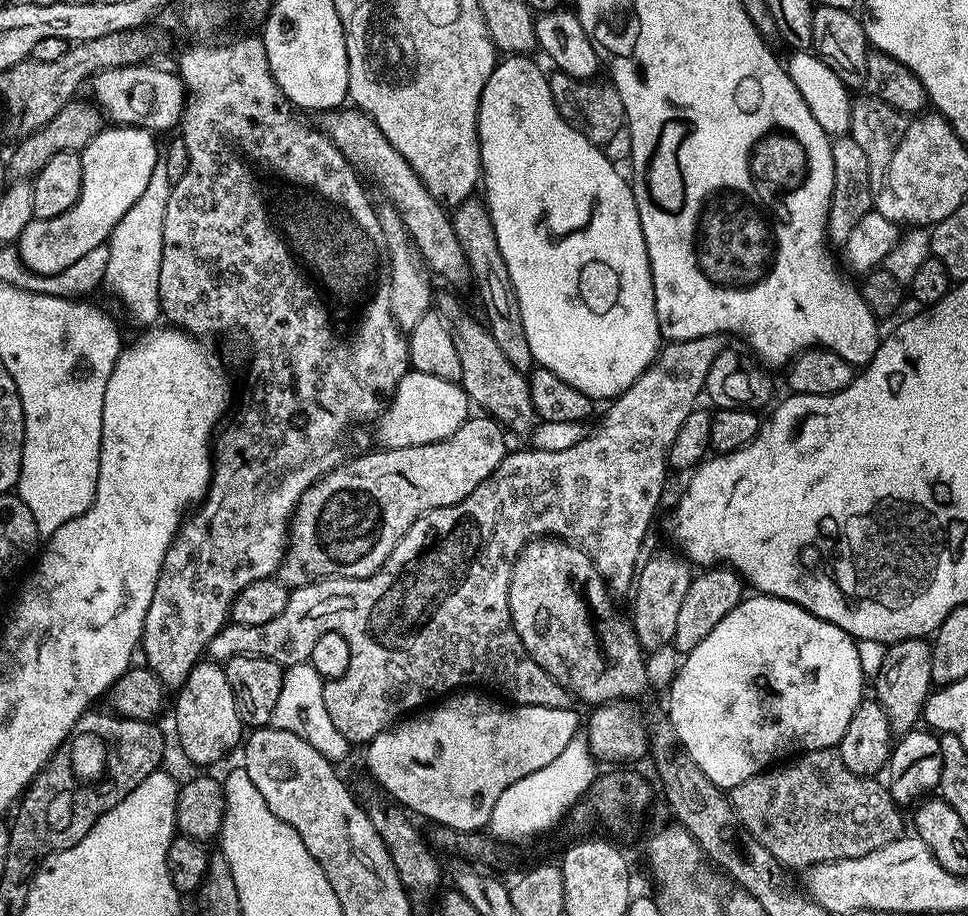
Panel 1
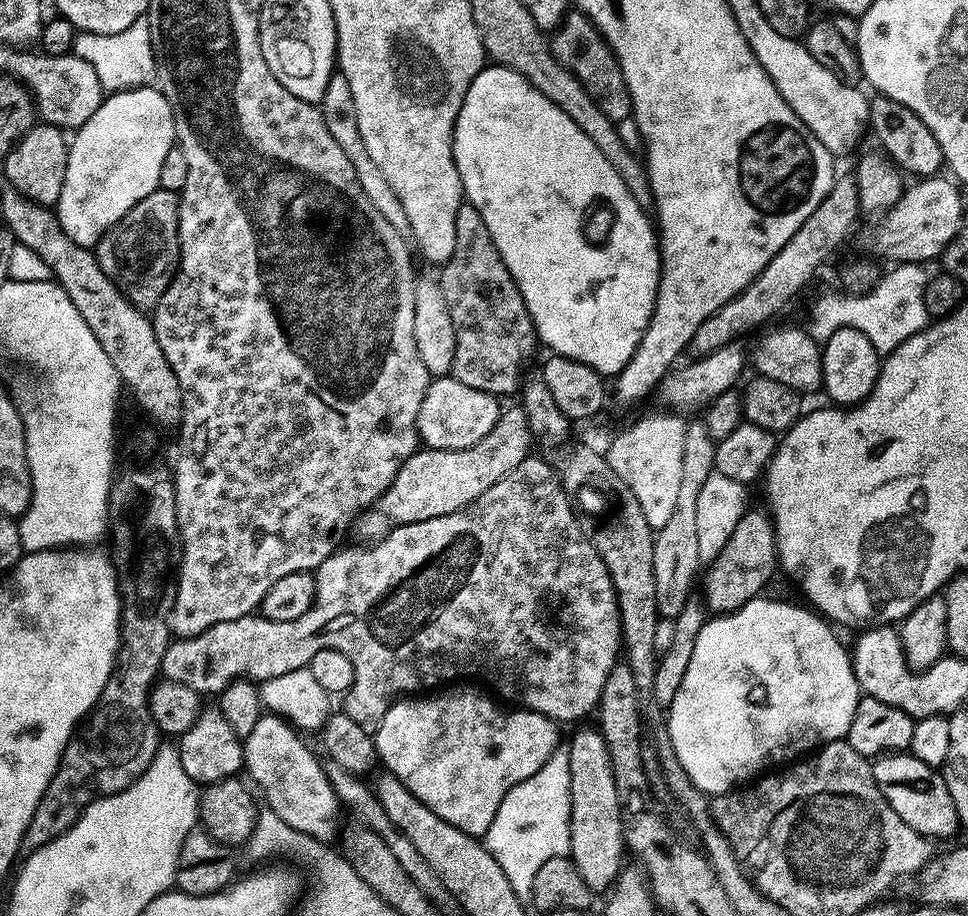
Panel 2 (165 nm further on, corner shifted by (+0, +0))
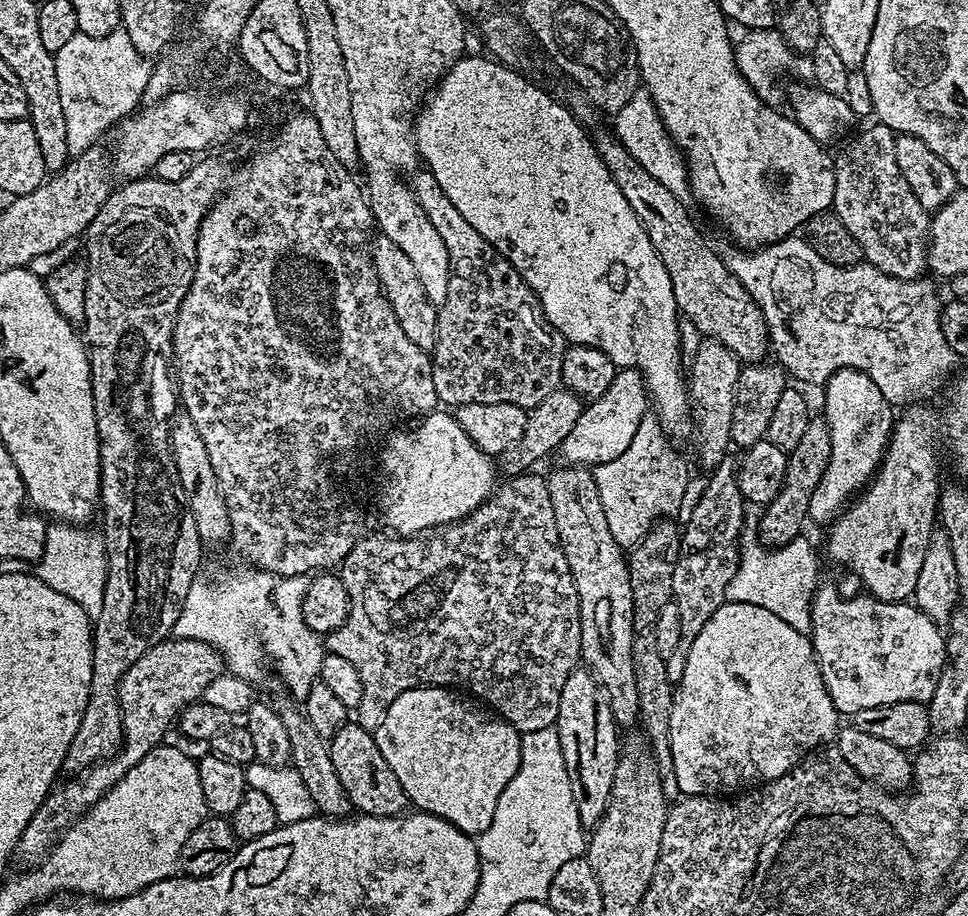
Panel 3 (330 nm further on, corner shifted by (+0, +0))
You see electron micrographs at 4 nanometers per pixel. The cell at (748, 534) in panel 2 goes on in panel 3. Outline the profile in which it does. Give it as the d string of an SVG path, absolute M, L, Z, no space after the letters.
M822 418L809 419L806 431L798 441L798 446L788 453L786 462L786 478L782 478L782 490L774 494L769 504L763 505L758 521L758 535L765 548L781 548L790 542L801 539L800 532L808 520L810 497L818 482L822 482L822 474L826 474L826 466L830 462L830 430Z

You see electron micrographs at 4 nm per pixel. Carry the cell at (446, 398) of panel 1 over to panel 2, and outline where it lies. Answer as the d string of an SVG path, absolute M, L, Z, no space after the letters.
M450 374L437 376L431 381L422 398L422 410L418 410L416 431L425 448L438 450L466 450L474 442L482 442L500 420L502 404L491 392L474 390L458 382Z

